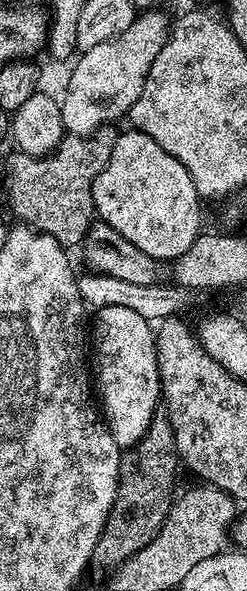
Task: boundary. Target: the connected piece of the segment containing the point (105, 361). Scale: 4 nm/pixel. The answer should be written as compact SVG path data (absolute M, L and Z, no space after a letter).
M106 306L95 309L94 315L96 325L90 328L90 352L94 357L98 404L116 445L121 450L133 448L146 434L162 404L156 345L150 342L150 332L136 328L138 319L129 307Z

